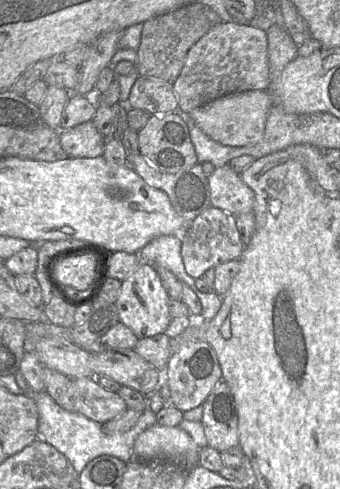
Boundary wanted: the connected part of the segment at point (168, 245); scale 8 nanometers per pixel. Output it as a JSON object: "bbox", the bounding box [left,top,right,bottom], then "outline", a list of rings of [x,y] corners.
{"bbox":[137,235,198,292],"outline":[[[180,235],[156,237],[147,243],[137,254],[141,263],[165,267],[188,287],[191,288],[193,283],[195,292],[198,291],[195,286],[195,279],[188,275],[183,264]]]}

